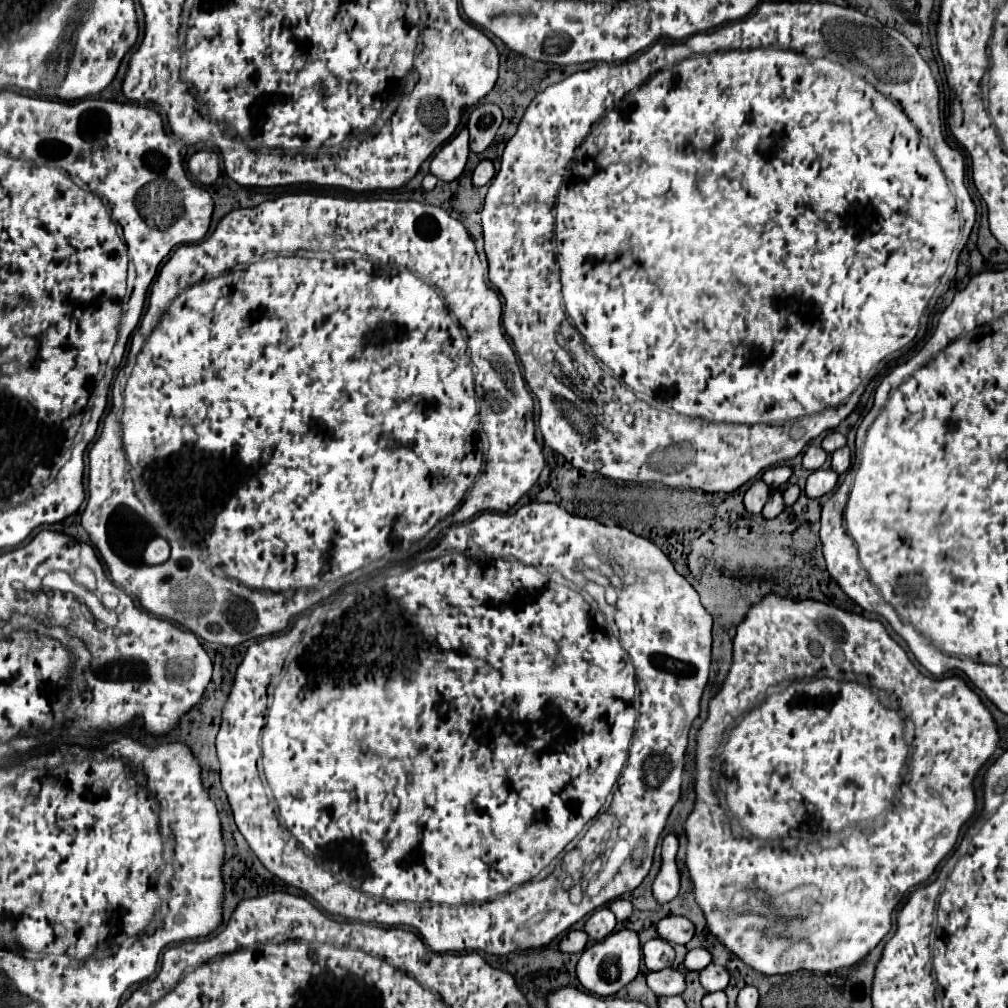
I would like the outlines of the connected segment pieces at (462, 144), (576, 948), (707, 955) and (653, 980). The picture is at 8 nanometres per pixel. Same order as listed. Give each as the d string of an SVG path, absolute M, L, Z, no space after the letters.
M461 128L431 160L431 174L443 182L459 178L469 156L469 130Z
M571 930L563 936L559 948L563 952L583 952L585 950L585 944L587 944L587 934L583 930Z
M695 948L695 950L689 950L687 956L685 956L685 966L689 970L703 970L705 966L709 966L713 962L713 956L709 950L705 948Z
M667 966L663 970L649 972L647 984L657 996L675 996L675 994L683 994L687 980L685 980L685 974L681 970Z

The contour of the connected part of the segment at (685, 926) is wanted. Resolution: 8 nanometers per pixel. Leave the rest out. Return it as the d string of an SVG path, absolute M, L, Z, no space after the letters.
M667 916L657 924L657 932L669 944L687 944L695 936L695 924L685 916Z

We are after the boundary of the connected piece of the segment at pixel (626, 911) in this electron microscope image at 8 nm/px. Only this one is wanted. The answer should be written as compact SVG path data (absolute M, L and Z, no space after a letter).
M625 898L613 900L613 902L609 904L609 908L611 908L611 912L617 916L617 920L627 920L627 918L631 916L631 912L633 912L633 904L631 904L629 900L625 900Z

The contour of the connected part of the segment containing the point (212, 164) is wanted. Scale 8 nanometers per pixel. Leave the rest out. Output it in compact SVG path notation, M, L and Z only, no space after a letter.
M199 150L189 160L189 172L203 184L213 184L219 176L219 156L213 150Z

